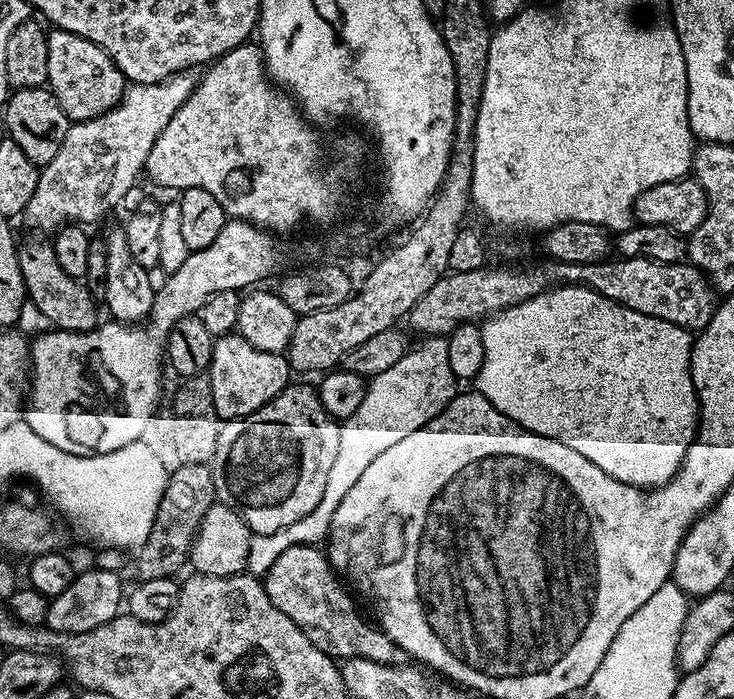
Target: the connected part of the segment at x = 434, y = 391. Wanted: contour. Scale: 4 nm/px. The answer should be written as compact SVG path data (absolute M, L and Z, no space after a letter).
M428 338L417 350L409 350L390 370L371 377L367 381L366 398L358 405L358 410L350 414L350 418L340 424L340 441L338 454L334 458L334 467L330 470L330 478L326 478L326 490L322 490L322 502L306 514L298 522L286 526L269 536L253 535L250 542L247 571L251 575L262 578L274 566L274 562L284 550L290 550L295 544L319 545L330 530L330 522L334 518L334 510L338 510L338 502L346 498L347 492L358 482L366 466L378 458L390 446L402 442L406 434L414 434L426 422L430 422L457 395L458 381L450 370L450 354L448 342L444 338Z

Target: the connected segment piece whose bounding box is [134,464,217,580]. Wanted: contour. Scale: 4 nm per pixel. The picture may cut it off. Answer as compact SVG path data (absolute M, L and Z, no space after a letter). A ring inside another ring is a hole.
M180 464L171 469L168 485L162 494L162 502L158 502L158 514L154 514L154 526L150 526L150 538L134 552L134 568L136 564L137 577L140 580L150 578L175 577L176 571L183 564L187 565L190 560L192 543L196 532L202 526L202 518L206 518L206 510L210 510L212 504L217 503L216 491L214 490L214 478L212 469L206 464Z

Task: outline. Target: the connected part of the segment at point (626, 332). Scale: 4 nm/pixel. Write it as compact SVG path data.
M565 286L550 288L521 304L510 306L506 310L489 316L482 324L482 346L486 346L486 358L482 358L482 370L474 381L475 391L485 396L491 404L506 418L521 424L534 434L542 434L546 438L554 438L558 442L570 446L570 450L578 450L582 458L590 458L598 470L606 470L618 482L626 482L634 488L653 488L668 484L676 477L676 471L684 463L684 451L692 445L698 431L700 404L696 400L696 387L692 381L692 345L694 336L687 328L680 328L674 322L654 318L642 314L638 310L630 310L592 288L583 286Z

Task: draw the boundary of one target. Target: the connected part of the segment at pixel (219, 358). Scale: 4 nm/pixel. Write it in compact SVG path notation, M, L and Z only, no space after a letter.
M239 334L215 337L207 378L214 394L214 410L221 421L237 420L266 406L290 383L287 355L258 350Z

